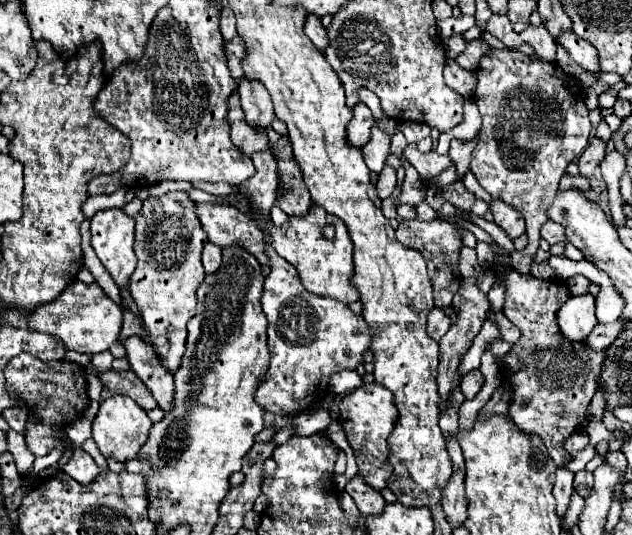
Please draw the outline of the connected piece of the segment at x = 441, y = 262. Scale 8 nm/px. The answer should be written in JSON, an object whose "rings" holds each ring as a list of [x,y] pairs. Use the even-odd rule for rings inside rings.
{"rings":[[[432,219],[432,221],[402,221],[396,229],[396,239],[402,241],[406,247],[416,249],[422,253],[428,265],[428,275],[434,289],[434,305],[436,307],[448,307],[452,303],[452,297],[462,283],[460,271],[458,271],[458,253],[464,247],[460,231],[446,219]]]}

